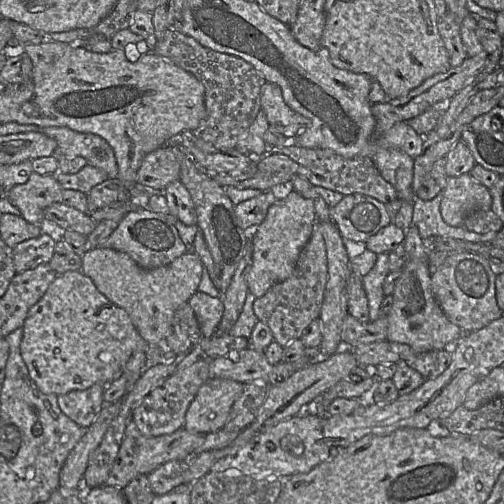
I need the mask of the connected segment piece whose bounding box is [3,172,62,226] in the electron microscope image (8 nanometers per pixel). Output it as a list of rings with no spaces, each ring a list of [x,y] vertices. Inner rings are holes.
[[[33,172],[25,183],[13,186],[3,197],[20,210],[26,221],[45,226],[44,210],[60,200],[61,192],[56,175]]]

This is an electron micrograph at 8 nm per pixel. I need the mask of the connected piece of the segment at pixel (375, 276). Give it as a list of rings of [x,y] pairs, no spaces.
[[[377,254],[377,261],[372,270],[362,278],[364,291],[368,299],[369,319],[375,321],[380,317],[381,303],[385,297],[383,283],[389,272],[389,254]]]

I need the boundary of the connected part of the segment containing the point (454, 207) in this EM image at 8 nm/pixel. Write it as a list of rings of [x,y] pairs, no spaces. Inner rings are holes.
[[[470,173],[458,177],[448,177],[443,190],[440,212],[443,220],[450,226],[463,226],[464,219],[476,210],[489,210],[492,208],[492,196],[488,187],[474,180]]]

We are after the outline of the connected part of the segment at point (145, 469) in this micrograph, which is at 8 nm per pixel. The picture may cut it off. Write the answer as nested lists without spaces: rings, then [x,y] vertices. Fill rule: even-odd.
[[[131,419],[125,427],[119,451],[104,485],[122,490],[137,476],[148,475],[166,462],[172,460],[188,461],[202,445],[204,436],[205,434],[191,433],[181,428],[170,434],[147,437],[140,433]]]

